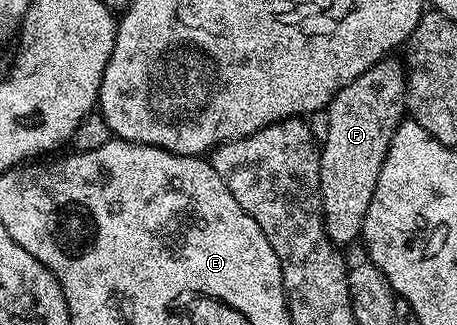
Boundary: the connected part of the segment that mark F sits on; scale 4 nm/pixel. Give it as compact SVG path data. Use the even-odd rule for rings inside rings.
M389 56L374 64L346 88L332 97L326 107L328 127L319 147L320 199L324 209L324 227L328 239L338 248L345 248L361 237L366 208L374 196L386 152L396 127L405 117L403 61Z

